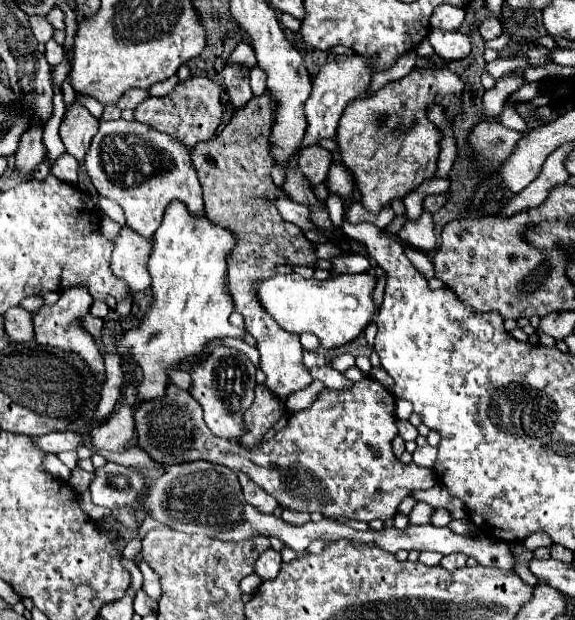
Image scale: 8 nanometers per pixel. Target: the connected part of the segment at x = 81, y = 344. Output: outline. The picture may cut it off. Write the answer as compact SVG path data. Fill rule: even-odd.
M75 286L71 290L63 290L57 304L53 304L53 306L45 304L39 312L33 314L35 340L39 344L57 346L61 350L81 354L93 366L93 370L97 372L97 382L103 382L105 380L105 366L103 366L103 358L99 354L99 346L97 346L95 338L91 334L87 334L87 330L83 330L83 324L81 324L81 318L87 316L87 312L91 310L91 304L93 304L93 298L91 298L91 294L87 292L85 286Z

